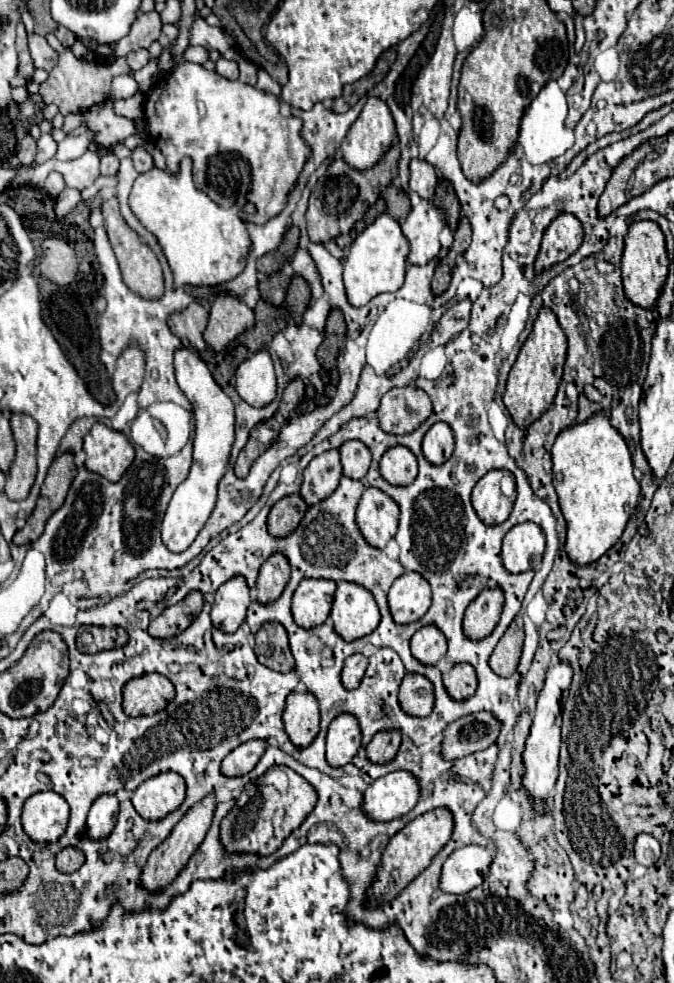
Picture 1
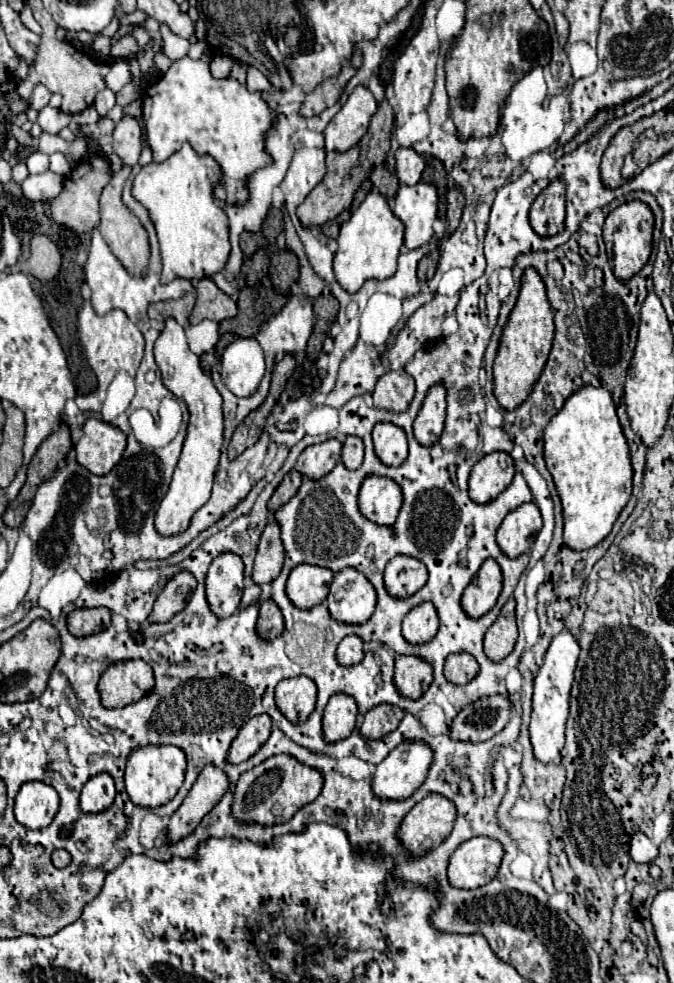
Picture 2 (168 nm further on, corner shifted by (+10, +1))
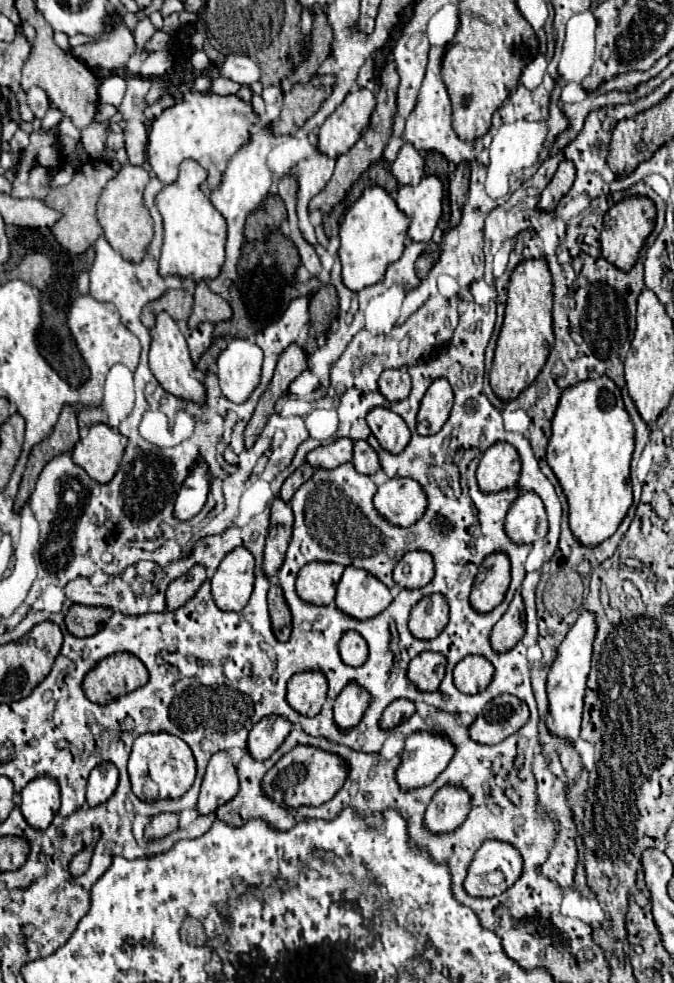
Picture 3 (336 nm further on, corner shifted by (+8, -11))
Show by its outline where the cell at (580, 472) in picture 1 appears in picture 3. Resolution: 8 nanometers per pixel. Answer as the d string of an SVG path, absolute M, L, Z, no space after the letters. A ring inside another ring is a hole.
M608 377L582 381L562 393L552 419L548 465L568 499L570 531L584 547L596 547L616 533L632 507L630 459L634 453L634 427L624 409L620 389Z

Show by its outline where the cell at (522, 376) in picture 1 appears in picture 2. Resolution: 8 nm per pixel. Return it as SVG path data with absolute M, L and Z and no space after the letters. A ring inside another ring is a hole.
M528 267L522 275L518 301L502 331L500 347L494 359L494 397L506 411L516 409L530 395L534 383L538 381L546 365L552 341L554 341L554 311L546 297L546 285L542 277L536 273L536 269Z

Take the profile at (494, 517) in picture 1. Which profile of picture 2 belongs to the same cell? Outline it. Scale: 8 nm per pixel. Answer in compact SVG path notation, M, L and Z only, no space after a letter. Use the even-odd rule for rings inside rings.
M496 451L482 457L470 473L470 497L476 503L488 503L498 497L514 479L514 459L510 453ZM506 461L506 467L500 463Z

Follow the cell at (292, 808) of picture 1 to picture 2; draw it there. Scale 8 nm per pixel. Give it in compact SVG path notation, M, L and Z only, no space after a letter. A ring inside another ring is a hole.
M280 753L272 755L248 773L244 773L234 789L234 803L232 803L232 813L238 821L256 821L262 825L272 825L272 823L284 823L288 821L300 807L306 803L312 803L324 785L324 777L318 769L312 769L296 757Z

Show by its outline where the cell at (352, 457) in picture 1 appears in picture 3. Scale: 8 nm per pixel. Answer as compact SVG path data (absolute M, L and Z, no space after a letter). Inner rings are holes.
M356 441L354 443L352 465L354 465L354 469L358 473L364 473L364 475L374 475L380 469L378 457L376 457L374 449L370 449L370 445L366 441Z

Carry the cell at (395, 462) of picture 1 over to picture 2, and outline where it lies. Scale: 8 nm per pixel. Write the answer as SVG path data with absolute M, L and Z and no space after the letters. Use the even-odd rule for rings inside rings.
M376 423L372 431L372 439L374 439L376 455L386 465L396 467L404 463L408 455L408 443L406 443L406 433L402 427L392 425L392 423Z

